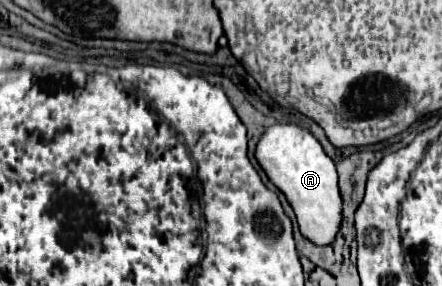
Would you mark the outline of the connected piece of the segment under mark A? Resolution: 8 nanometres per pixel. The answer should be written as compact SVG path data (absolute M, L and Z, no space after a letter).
M281 123L263 133L263 139L257 143L255 157L269 181L283 191L293 207L301 235L319 247L331 245L343 221L343 199L337 185L335 163L325 155L319 141L307 129Z

